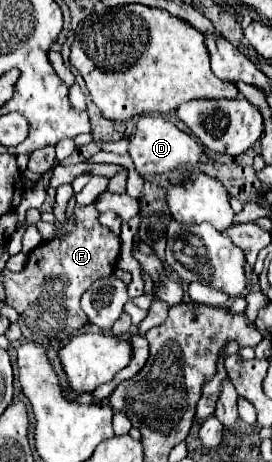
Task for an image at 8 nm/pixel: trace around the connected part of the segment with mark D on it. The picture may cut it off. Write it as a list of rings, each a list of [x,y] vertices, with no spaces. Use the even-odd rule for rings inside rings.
[[[142,114],[136,122],[136,130],[128,140],[128,154],[134,160],[136,172],[140,176],[146,174],[166,174],[166,172],[176,172],[184,168],[194,168],[198,162],[206,160],[202,146],[186,132],[178,130],[174,124],[166,122],[160,116],[152,114]]]

